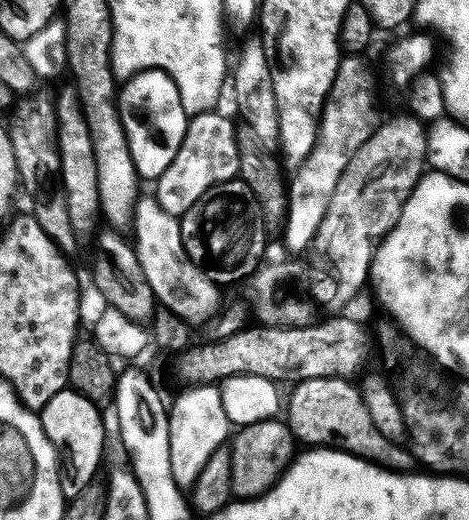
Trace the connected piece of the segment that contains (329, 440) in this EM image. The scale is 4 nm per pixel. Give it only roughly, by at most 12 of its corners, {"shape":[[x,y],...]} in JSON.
{"shape":[[346,378],[304,380],[288,400],[295,441],[410,474]]}

